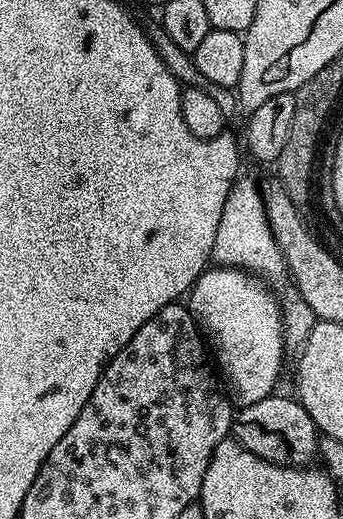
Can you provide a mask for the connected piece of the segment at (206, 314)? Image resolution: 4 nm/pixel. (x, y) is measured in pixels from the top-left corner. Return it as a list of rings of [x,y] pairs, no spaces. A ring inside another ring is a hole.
[[[214,265],[197,277],[187,295],[189,315],[197,322],[197,329],[201,331],[211,351],[212,361],[223,379],[224,389],[228,397],[241,408],[258,403],[278,389],[277,377],[281,374],[281,361],[287,351],[278,299],[275,300],[262,286],[254,275],[246,271],[237,270],[234,266]]]

